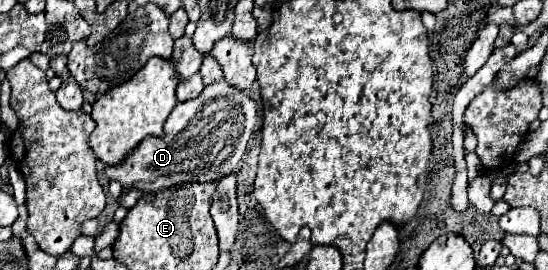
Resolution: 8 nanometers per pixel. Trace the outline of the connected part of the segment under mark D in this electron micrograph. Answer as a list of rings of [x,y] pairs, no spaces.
[[[223,79],[215,81],[207,85],[199,97],[177,103],[165,121],[165,135],[149,135],[143,139],[143,143],[139,143],[119,167],[105,167],[105,177],[121,183],[123,189],[139,189],[143,193],[157,193],[187,181],[213,181],[239,169],[259,125],[261,101],[257,95],[257,83],[251,87],[251,95],[247,95]]]

